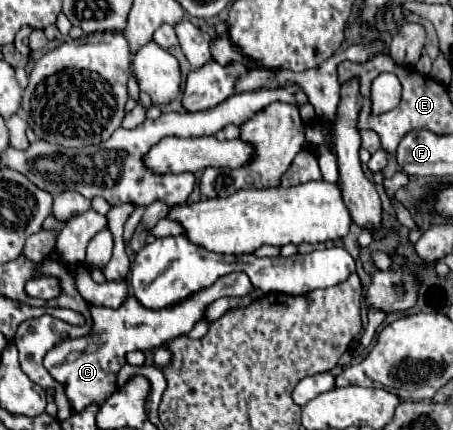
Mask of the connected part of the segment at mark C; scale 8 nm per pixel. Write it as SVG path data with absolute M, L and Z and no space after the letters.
M239 271L219 277L211 287L197 291L195 295L187 297L183 303L175 303L175 307L165 307L163 311L147 311L147 307L143 307L133 295L127 295L127 299L117 309L89 305L89 311L93 313L93 321L95 321L93 333L81 339L67 339L55 345L45 355L43 365L57 383L63 383L73 413L87 409L91 403L103 405L117 391L115 379L119 369L125 365L125 355L129 351L147 351L167 345L171 339L179 335L187 335L193 329L193 325L203 317L205 307L211 305L215 299L247 297L251 291L253 285L249 277L243 271Z

